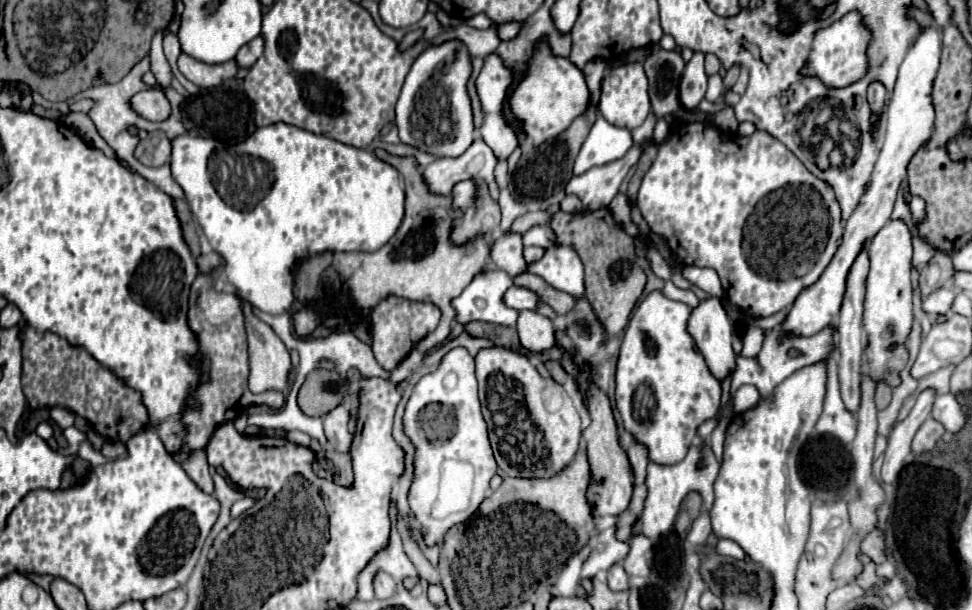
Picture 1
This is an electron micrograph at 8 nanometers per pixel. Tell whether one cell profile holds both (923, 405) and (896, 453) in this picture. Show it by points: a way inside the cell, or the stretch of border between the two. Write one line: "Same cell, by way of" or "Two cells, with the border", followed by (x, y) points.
Same cell, by way of (903, 444)

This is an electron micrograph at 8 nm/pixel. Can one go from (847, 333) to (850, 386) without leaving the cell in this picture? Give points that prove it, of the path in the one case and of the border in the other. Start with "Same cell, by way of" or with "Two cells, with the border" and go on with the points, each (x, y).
Same cell, by way of (844, 359)

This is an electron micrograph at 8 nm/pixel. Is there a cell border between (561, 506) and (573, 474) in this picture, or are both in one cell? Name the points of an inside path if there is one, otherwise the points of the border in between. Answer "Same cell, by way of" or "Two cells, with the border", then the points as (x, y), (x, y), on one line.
Same cell, by way of (568, 490)

